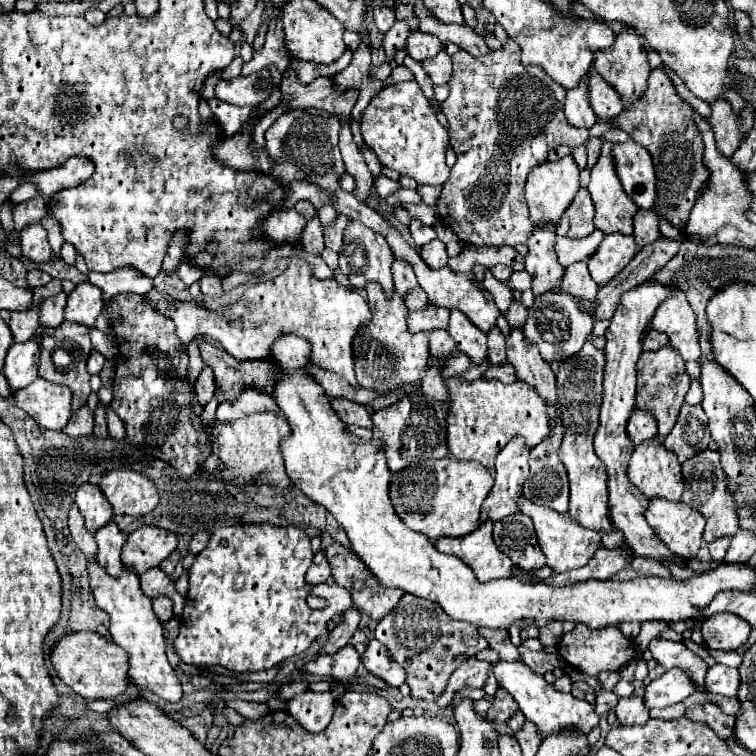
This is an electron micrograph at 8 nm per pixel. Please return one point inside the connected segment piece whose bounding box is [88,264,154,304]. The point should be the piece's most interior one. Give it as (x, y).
(125, 278)

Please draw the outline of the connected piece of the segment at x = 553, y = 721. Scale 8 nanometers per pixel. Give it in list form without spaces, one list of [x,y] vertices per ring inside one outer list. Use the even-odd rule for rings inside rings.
[[[500,660],[500,662],[496,662],[494,664],[494,676],[496,676],[498,684],[506,692],[510,692],[512,698],[518,702],[518,708],[524,712],[524,716],[530,722],[534,722],[544,736],[550,732],[558,732],[562,728],[570,728],[570,726],[578,726],[584,734],[588,734],[594,726],[598,726],[600,716],[594,712],[594,706],[590,702],[574,698],[572,694],[558,692],[540,674],[532,672],[522,660],[514,660],[514,662]]]

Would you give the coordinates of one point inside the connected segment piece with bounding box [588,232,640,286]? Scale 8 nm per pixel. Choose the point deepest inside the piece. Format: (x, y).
(617, 250)

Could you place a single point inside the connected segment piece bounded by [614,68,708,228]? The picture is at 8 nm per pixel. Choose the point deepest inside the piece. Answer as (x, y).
(661, 120)

